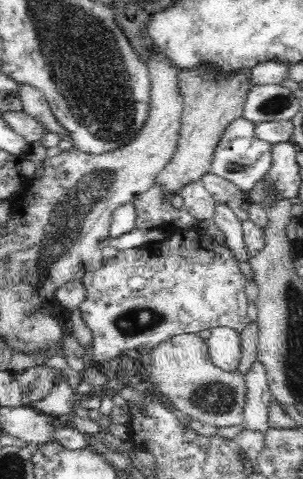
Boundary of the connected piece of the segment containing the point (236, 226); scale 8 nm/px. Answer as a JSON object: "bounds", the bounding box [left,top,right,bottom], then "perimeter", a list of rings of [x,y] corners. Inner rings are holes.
{"bounds":[211,202,252,262],"perimeter":[[[215,202],[214,215],[211,218],[227,236],[226,247],[230,249],[232,258],[240,262],[250,261],[252,257],[249,257],[244,243],[244,229],[233,210],[222,202]]]}

